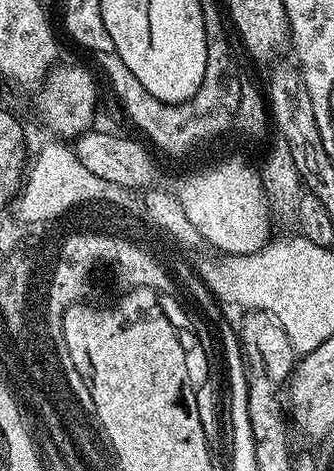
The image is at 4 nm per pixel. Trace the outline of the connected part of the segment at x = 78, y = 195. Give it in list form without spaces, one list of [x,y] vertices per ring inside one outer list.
[[[61,141],[53,142],[57,143],[43,144],[41,152],[34,159],[32,156],[32,182],[29,183],[25,199],[21,202],[22,215],[26,219],[30,219],[33,215],[48,216],[62,211],[62,208],[72,212],[76,208],[76,203],[96,204],[98,201],[104,201],[108,204],[112,200],[126,200],[130,197],[130,192],[126,188],[115,185],[111,181],[103,181],[103,177],[95,177],[95,173],[91,173],[91,169],[87,169],[79,161],[72,146]]]

